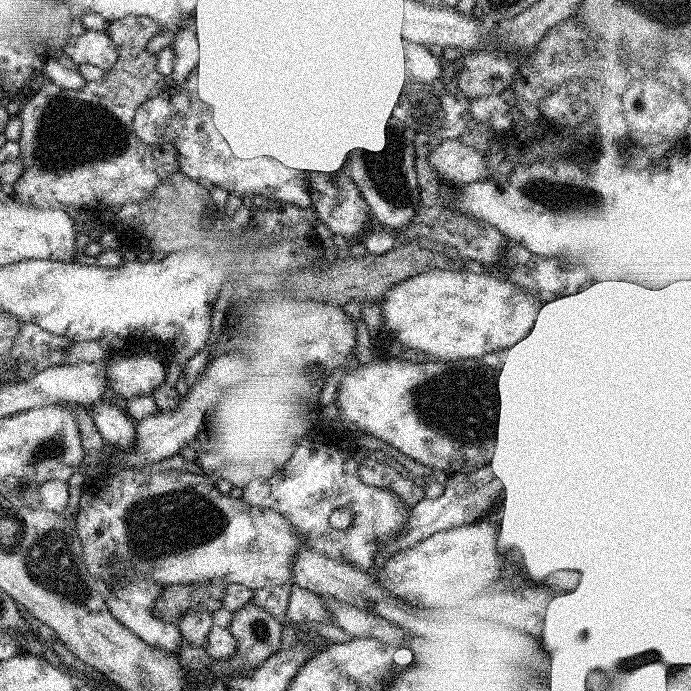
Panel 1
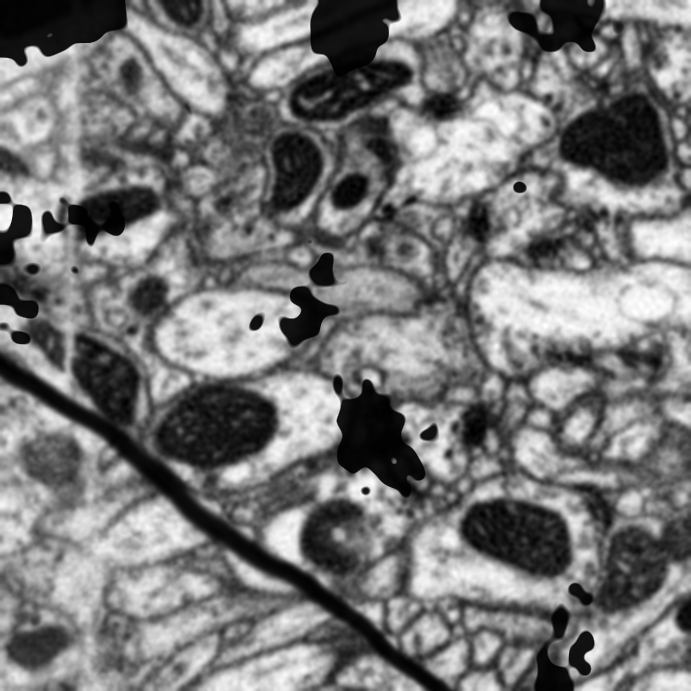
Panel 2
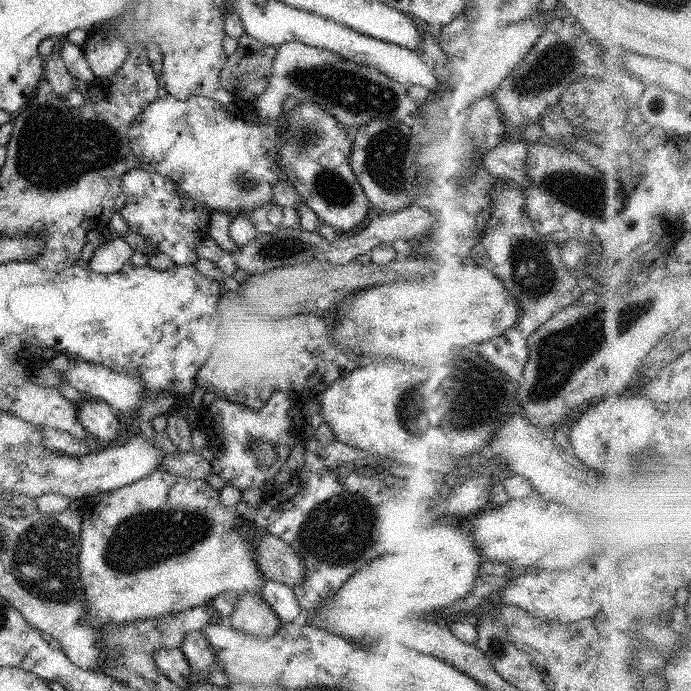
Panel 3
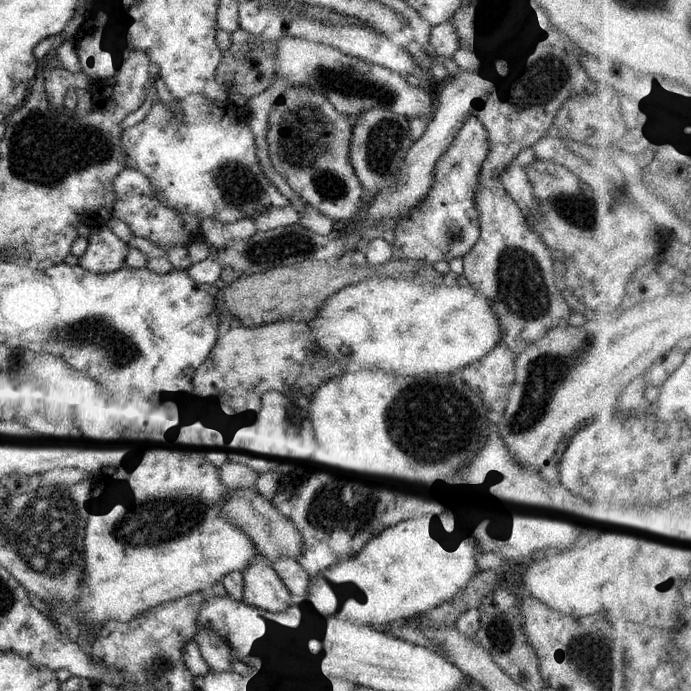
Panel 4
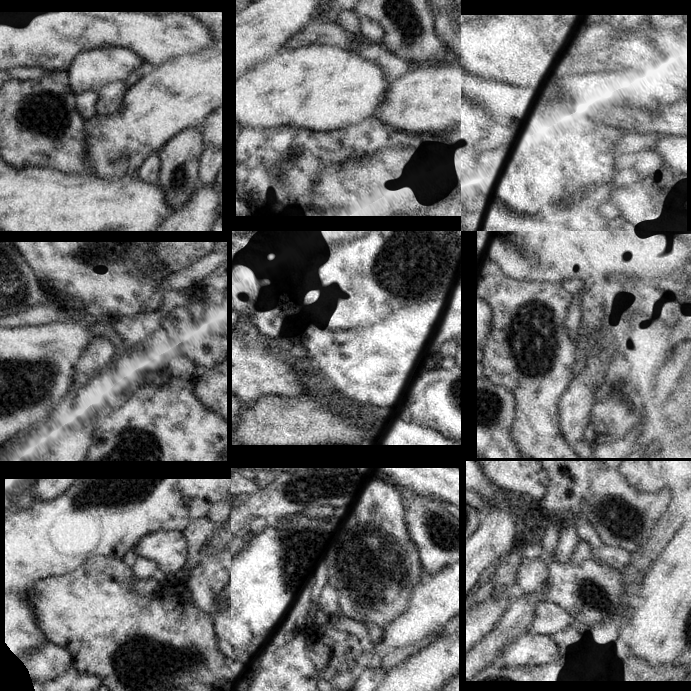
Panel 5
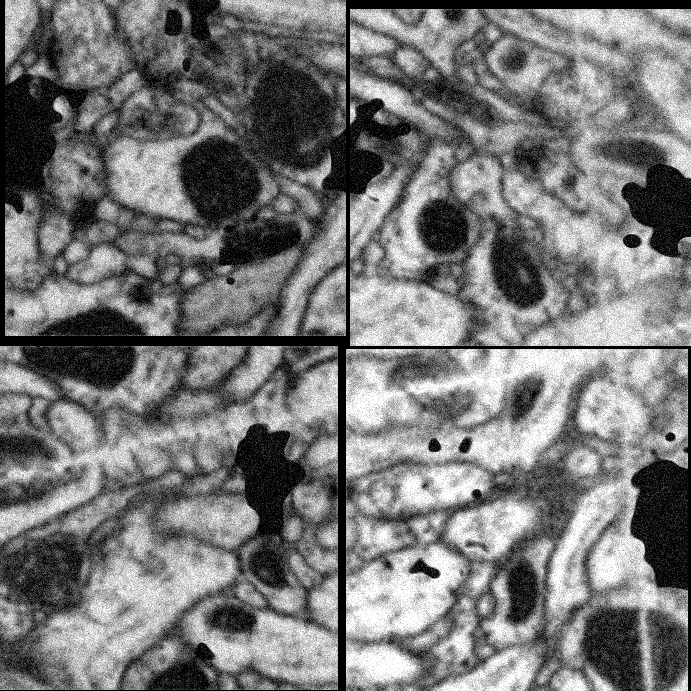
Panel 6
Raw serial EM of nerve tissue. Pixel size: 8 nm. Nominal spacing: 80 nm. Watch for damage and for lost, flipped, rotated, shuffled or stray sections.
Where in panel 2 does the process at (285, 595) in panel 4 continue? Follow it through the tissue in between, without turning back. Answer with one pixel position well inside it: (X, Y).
(425, 633)

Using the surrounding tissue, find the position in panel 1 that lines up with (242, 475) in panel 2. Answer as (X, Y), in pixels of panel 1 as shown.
(433, 452)

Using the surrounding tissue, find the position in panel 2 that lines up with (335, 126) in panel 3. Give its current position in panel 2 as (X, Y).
(348, 126)

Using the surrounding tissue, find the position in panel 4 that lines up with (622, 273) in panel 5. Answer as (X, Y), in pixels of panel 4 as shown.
(625, 317)

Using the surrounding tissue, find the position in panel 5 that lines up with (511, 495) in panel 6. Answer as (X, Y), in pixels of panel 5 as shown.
(444, 127)

